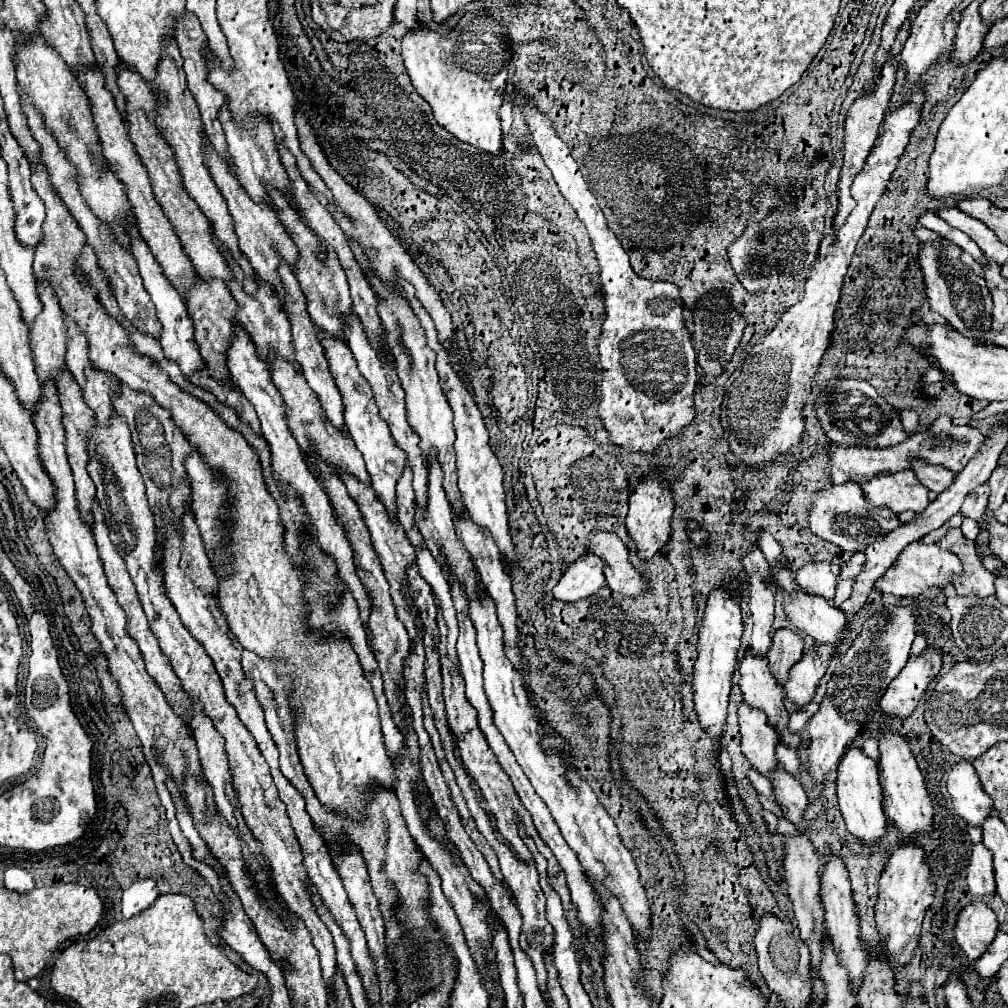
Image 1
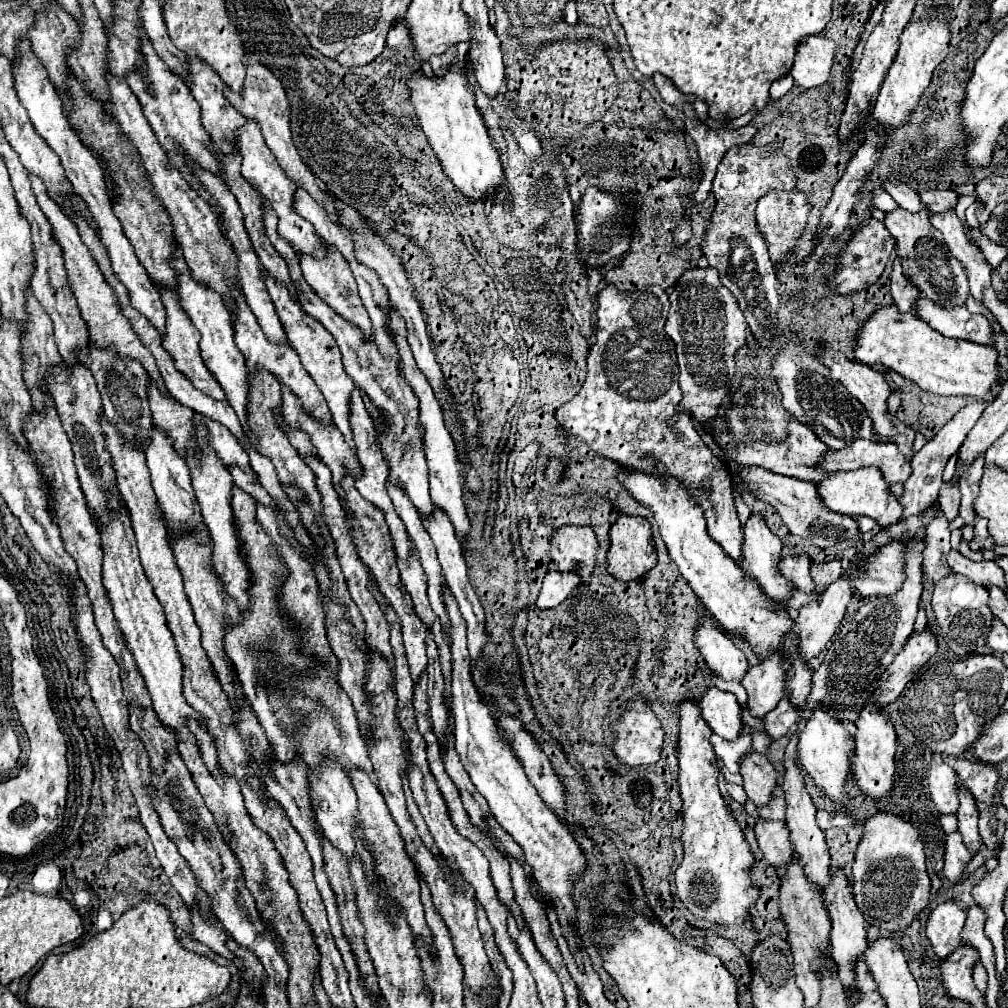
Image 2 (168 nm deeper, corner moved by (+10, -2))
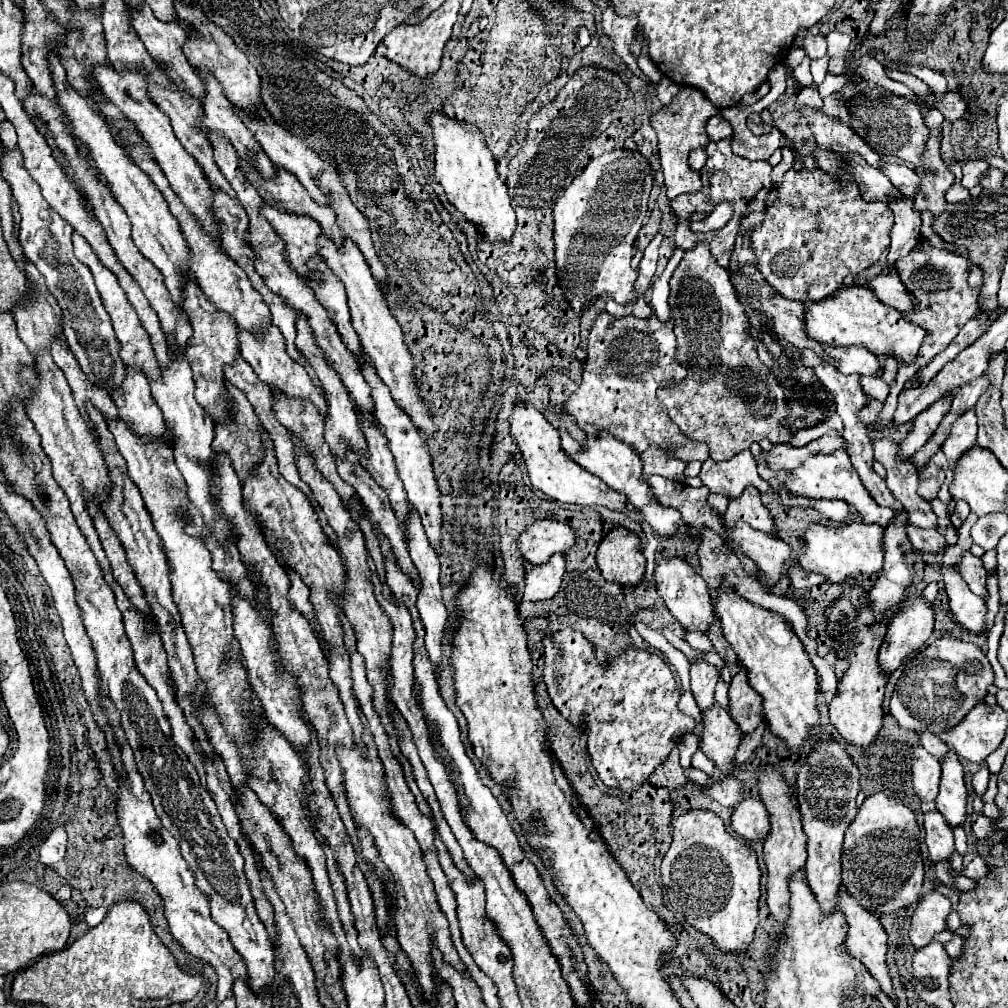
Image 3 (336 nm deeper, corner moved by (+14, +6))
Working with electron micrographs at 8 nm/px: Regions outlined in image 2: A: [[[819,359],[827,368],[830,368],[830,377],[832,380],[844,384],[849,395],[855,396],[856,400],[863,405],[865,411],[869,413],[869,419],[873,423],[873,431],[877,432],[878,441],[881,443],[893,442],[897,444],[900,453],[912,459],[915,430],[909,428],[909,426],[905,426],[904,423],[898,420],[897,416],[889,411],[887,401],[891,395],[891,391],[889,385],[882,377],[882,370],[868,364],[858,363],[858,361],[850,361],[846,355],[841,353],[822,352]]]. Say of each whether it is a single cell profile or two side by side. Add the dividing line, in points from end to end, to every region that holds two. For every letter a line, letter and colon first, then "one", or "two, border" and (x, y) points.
A: one

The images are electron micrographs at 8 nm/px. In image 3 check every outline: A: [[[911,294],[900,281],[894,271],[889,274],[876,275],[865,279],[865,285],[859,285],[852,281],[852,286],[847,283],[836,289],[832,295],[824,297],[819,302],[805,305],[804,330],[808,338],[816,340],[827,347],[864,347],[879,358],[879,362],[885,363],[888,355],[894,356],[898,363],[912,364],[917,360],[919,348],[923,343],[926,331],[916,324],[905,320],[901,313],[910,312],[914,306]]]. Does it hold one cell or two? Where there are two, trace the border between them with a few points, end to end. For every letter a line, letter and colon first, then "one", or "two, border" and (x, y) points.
A: two, border (864, 286), (882, 303), (894, 307), (901, 312)

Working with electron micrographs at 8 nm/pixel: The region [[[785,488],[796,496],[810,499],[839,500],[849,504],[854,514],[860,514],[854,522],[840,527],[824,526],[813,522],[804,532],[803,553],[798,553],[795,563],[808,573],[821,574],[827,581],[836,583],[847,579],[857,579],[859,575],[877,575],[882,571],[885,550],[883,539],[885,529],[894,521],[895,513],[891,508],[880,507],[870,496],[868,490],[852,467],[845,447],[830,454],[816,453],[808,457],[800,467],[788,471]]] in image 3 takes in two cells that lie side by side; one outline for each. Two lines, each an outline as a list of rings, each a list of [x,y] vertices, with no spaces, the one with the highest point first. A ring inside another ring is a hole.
[[[845,447],[831,452],[830,454],[816,453],[808,457],[800,467],[788,471],[785,478],[785,488],[788,488],[796,496],[805,496],[810,499],[839,500],[849,504],[854,514],[860,514],[858,518],[865,524],[879,524],[882,528],[887,529],[894,521],[895,513],[891,508],[880,507],[870,496],[868,490],[862,485],[862,481],[852,467],[852,463]]]
[[[860,519],[833,528],[813,522],[804,532],[803,553],[798,553],[795,563],[804,572],[821,574],[833,583],[857,579],[863,574],[877,575],[882,571],[885,560],[884,534],[885,529],[879,524],[865,524]]]

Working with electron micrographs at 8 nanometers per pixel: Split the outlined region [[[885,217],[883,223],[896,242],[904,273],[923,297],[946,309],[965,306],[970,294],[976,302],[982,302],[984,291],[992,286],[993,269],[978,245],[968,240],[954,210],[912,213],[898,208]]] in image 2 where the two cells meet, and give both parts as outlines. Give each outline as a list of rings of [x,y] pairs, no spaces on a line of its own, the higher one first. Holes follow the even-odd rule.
[[[898,208],[887,213],[885,217],[883,223],[896,242],[898,259],[901,260],[911,285],[915,286],[923,297],[928,297],[946,309],[965,306],[970,296],[967,275],[960,261],[952,256],[941,232],[929,223],[930,211],[912,213]]]
[[[954,210],[930,213],[933,228],[941,232],[952,256],[960,261],[969,281],[969,292],[976,302],[982,302],[986,288],[992,286],[993,269],[974,242],[968,240],[964,225]]]

